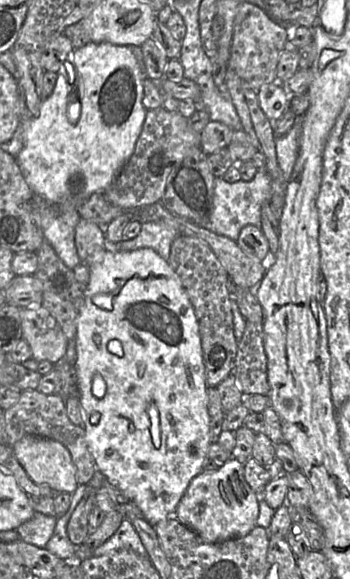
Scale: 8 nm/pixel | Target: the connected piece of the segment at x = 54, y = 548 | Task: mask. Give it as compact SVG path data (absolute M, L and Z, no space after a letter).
M78 485L75 492L72 494L72 499L70 507L67 512L57 518L55 530L53 535L46 544L46 549L58 558L64 560L65 562L70 561L80 561L78 559L78 546L74 545L66 531L67 523L75 510L76 506L79 504L84 496L84 486Z

